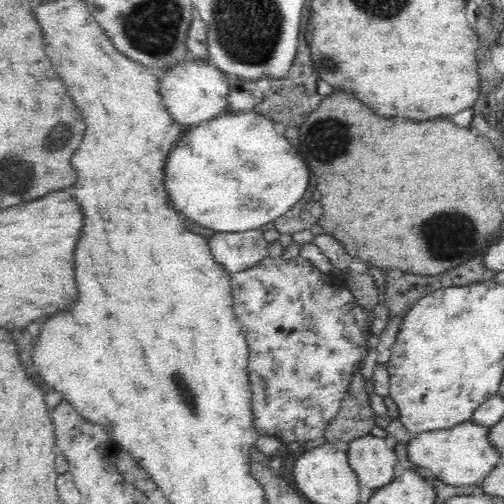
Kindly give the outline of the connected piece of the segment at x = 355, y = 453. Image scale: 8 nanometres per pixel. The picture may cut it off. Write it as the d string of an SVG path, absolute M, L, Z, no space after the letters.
M364 436L351 440L348 445L346 451L350 467L357 474L362 486L375 491L394 480L397 457L388 438Z

